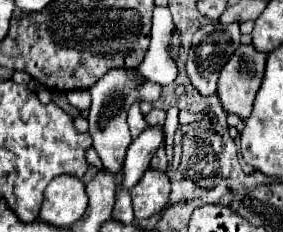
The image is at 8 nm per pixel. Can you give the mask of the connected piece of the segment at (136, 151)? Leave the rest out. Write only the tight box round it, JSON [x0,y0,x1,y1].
[121,126,165,188]

